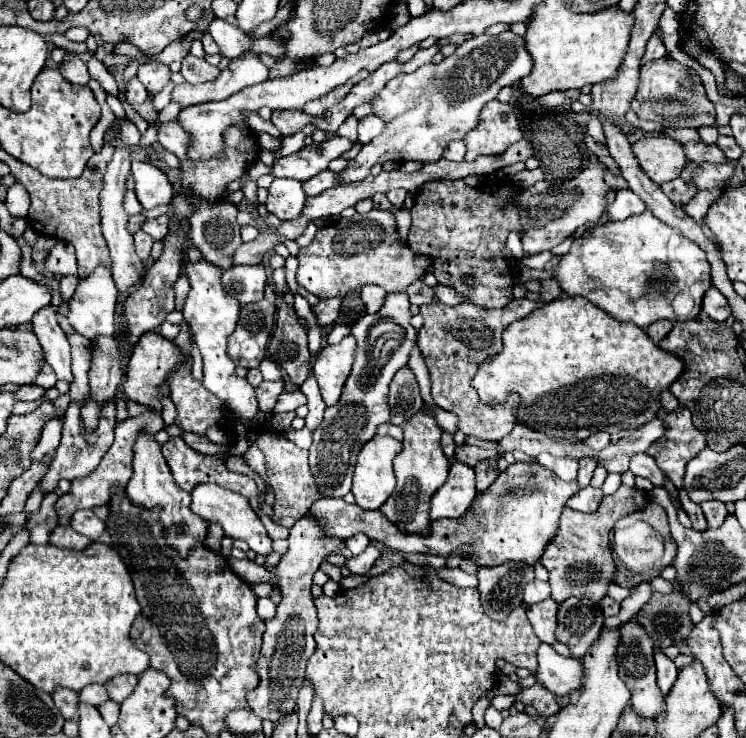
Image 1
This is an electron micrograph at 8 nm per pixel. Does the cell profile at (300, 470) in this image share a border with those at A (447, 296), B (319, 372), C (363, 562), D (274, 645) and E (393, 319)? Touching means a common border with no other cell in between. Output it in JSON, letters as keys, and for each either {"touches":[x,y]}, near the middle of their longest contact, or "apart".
{"A":"apart","B":"apart","C":"apart","D":{"touches":[298,518]},"E":{"touches":[313,475]}}

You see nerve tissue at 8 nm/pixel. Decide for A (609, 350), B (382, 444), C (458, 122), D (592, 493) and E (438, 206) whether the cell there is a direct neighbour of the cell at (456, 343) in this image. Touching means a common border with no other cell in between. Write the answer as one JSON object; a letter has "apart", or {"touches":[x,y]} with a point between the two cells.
{"A":{"touches":[493,356]},"B":"apart","C":"apart","D":"apart","E":{"touches":[488,307]}}

